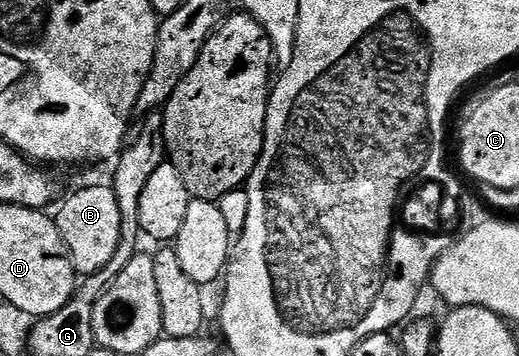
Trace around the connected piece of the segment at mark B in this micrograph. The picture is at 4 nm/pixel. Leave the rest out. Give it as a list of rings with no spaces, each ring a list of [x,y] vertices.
[[[104,184],[84,186],[66,198],[59,203],[60,211],[54,214],[56,227],[62,236],[64,247],[68,249],[68,257],[71,258],[77,275],[94,274],[108,264],[118,247],[121,229],[118,196],[114,196],[111,185]]]

